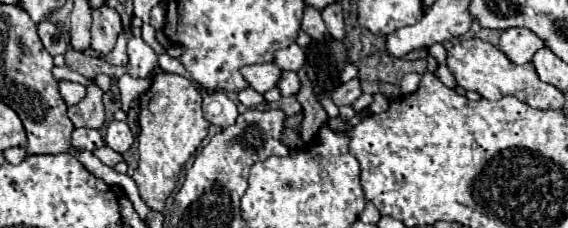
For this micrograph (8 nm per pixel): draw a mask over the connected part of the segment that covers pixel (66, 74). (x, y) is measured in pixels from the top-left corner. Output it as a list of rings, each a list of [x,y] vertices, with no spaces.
[[[56,66],[54,70],[52,70],[52,74],[54,74],[54,78],[56,80],[70,80],[70,82],[78,82],[78,84],[84,84],[84,86],[88,86],[88,82],[92,82],[90,78],[84,78],[84,76],[80,76],[80,74],[76,74],[76,72],[72,72],[68,66]]]

